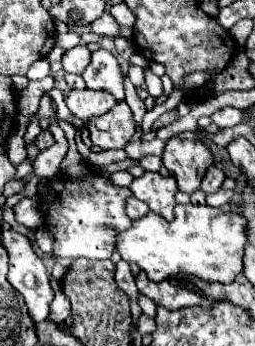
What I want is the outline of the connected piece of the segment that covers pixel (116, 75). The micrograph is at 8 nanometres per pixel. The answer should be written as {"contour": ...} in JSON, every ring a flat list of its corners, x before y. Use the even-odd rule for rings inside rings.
{"contour":[[99,49,91,53,91,63,83,71,83,79,89,89,109,91,117,101,125,99,121,67,113,57,113,53,109,53,107,49]]}

